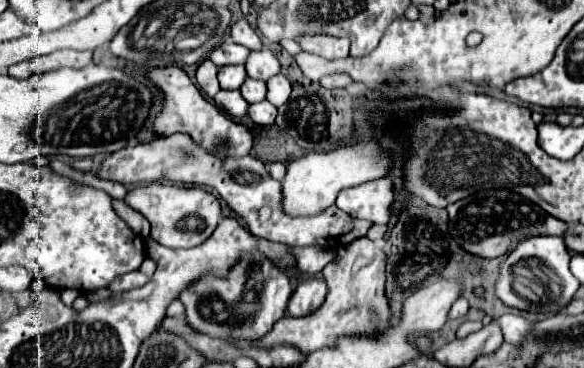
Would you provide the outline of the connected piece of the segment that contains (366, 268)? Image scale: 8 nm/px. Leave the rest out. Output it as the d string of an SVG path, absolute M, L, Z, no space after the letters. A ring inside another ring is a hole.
M357 239L351 245L339 249L335 263L327 267L325 281L329 281L329 293L325 303L307 317L283 317L275 323L271 333L267 333L257 345L275 347L275 345L293 345L299 351L317 351L325 345L331 345L333 339L341 335L355 333L375 333L385 331L391 325L391 313L385 297L385 265L387 255L369 239ZM333 271L333 275L329 273Z

